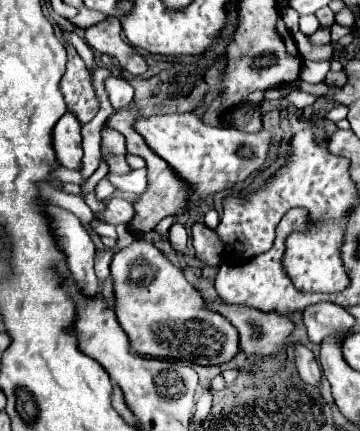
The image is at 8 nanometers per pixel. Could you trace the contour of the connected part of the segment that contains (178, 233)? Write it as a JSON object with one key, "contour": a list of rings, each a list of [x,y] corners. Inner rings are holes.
{"contour":[[[175,222],[168,231],[168,241],[175,251],[183,254],[186,261],[191,260],[187,249],[188,237],[186,228],[179,222]]]}

